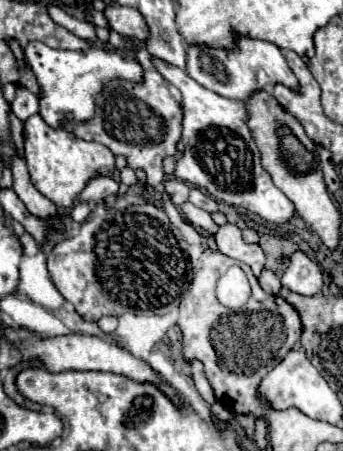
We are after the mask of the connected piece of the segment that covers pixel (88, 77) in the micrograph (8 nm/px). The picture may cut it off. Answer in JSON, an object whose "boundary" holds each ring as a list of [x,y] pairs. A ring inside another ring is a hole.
{"boundary":[[[30,41],[26,45],[26,59],[44,91],[40,97],[38,113],[50,127],[60,127],[62,119],[74,119],[74,121],[92,119],[94,97],[102,89],[102,85],[112,77],[142,81],[142,67],[136,63],[134,57],[122,59],[120,51],[108,53],[100,47],[90,47],[86,51],[60,51],[40,41]]]}

